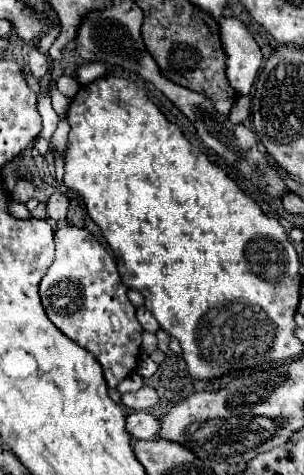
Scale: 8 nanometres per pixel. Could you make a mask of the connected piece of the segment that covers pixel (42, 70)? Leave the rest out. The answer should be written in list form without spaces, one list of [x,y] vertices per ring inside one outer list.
[[[33,48],[29,52],[29,68],[31,68],[31,74],[35,80],[41,80],[47,74],[47,60],[43,54],[37,52],[37,48]]]

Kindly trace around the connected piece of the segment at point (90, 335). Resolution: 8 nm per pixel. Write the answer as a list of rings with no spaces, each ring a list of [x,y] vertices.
[[[63,226],[55,232],[55,260],[41,280],[41,300],[49,320],[73,342],[89,350],[103,368],[109,388],[115,388],[137,366],[143,328],[135,316],[135,306],[127,298],[127,286],[121,282],[117,266],[97,238],[75,226]]]

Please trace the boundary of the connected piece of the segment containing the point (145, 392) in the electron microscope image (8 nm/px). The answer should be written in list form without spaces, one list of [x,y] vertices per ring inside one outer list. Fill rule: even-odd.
[[[143,386],[141,390],[137,390],[137,392],[133,392],[133,394],[121,396],[121,402],[123,402],[129,410],[149,410],[151,406],[155,406],[155,404],[159,402],[159,396],[157,396],[155,388]]]

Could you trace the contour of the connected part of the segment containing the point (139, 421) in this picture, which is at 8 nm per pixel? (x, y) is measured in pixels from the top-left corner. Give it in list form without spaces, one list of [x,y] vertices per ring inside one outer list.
[[[131,412],[127,416],[127,432],[135,440],[155,440],[159,438],[159,418],[147,412]]]

